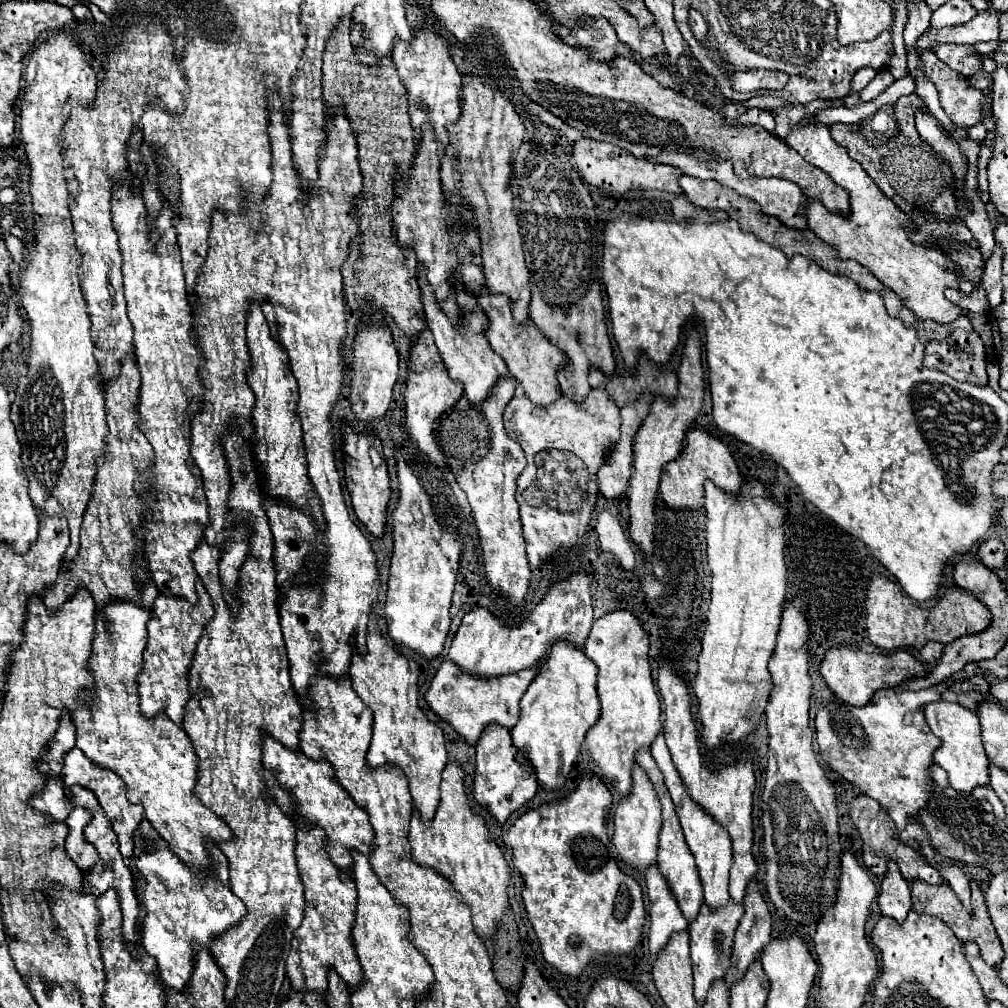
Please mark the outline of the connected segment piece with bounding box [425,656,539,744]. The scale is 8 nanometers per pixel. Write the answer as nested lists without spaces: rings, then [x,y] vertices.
[[[445,656],[431,682],[431,688],[425,694],[425,700],[437,716],[447,720],[467,742],[475,744],[487,724],[501,724],[505,728],[513,728],[517,724],[519,700],[537,672],[539,668],[525,668],[525,672],[511,672],[507,676],[479,680],[479,676],[467,676],[463,668],[455,668],[455,662]]]

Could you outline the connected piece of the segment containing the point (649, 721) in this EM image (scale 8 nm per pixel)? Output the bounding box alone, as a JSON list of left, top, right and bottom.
[583,610,661,796]

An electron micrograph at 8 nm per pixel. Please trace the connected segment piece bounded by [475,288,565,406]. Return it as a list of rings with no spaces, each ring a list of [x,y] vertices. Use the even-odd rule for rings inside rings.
[[[483,288],[475,298],[489,320],[489,326],[485,328],[485,336],[491,348],[505,360],[511,376],[519,380],[519,384],[523,386],[531,402],[535,402],[537,406],[547,406],[553,400],[557,400],[561,396],[557,370],[561,362],[565,362],[565,354],[555,344],[551,344],[529,318],[523,324],[515,322],[511,312],[511,298],[507,294],[493,294],[493,292],[487,292],[487,288]]]

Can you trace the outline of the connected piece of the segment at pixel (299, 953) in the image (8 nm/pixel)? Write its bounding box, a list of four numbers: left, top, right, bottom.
[263,768,363,992]

